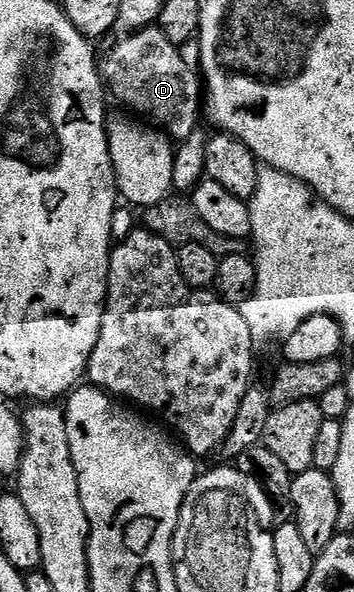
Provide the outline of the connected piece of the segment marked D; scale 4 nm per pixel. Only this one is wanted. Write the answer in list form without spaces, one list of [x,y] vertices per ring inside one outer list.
[[[159,27],[139,29],[136,33],[121,36],[119,40],[113,47],[108,62],[103,62],[102,65],[107,92],[111,96],[113,93],[128,108],[125,110],[131,111],[137,118],[163,129],[173,142],[184,142],[202,121],[202,81],[197,70],[188,66],[187,59],[180,54],[183,53],[181,46],[170,43],[170,39],[166,39]]]

